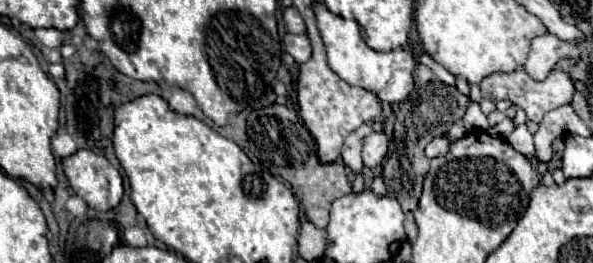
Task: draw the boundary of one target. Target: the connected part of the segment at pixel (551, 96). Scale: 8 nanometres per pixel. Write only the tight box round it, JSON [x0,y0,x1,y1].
[479,67,573,123]

